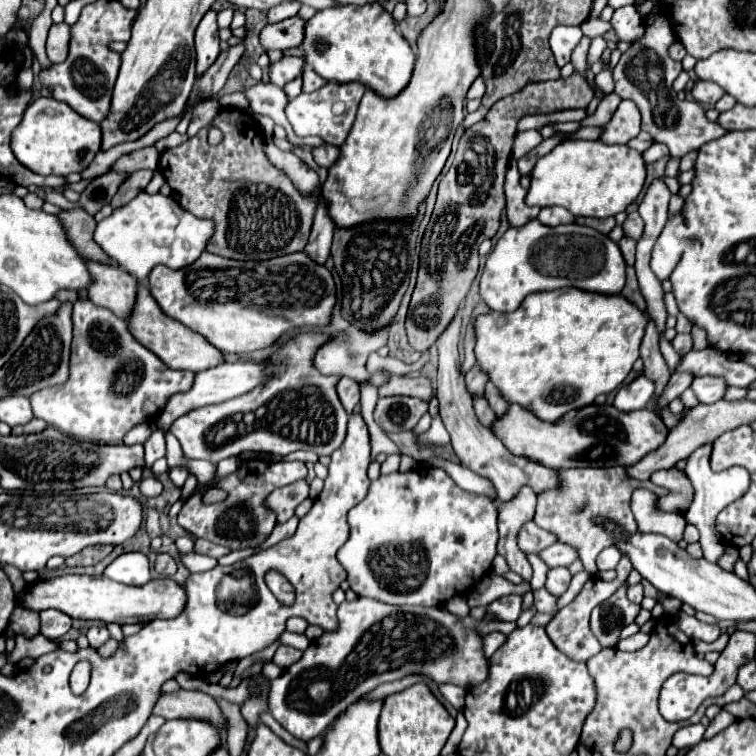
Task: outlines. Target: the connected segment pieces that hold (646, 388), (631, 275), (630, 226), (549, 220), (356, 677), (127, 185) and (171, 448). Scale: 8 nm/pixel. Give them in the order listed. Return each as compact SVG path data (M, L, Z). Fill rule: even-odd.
M641 375L641 377L633 379L629 385L619 389L613 405L619 411L637 411L637 409L643 409L643 407L647 407L649 399L653 395L653 389L655 389L655 385L645 375Z
M627 267L627 283L625 283L621 293L623 293L625 299L629 299L631 303L635 303L639 309L645 311L645 299L641 295L639 287L637 287L637 277L635 277L635 269L633 267Z
M629 213L625 223L623 223L623 231L627 237L639 239L643 235L643 219L637 213Z
M545 207L541 209L539 217L537 217L541 223L549 225L549 227L555 227L555 225L563 225L563 223L571 223L575 217L563 209L563 207Z
M357 597L355 601L343 601L339 605L337 617L339 627L335 631L325 631L309 645L297 663L285 669L281 677L271 681L269 711L293 737L301 741L323 735L333 719L347 709L347 705L371 693L381 683L397 681L411 673L427 675L435 683L451 683L459 687L473 687L487 679L489 659L483 655L481 637L475 631L479 621L471 617L461 621L445 607L395 607L363 597Z
M149 169L147 171L135 171L135 173L131 173L131 177L121 185L121 189L117 191L117 195L113 197L111 207L117 209L117 207L127 205L137 193L145 191L145 187L149 185L151 179L153 179L153 171L149 171Z
M167 433L167 463L169 463L169 469L171 467L183 467L183 451L179 447L179 441Z

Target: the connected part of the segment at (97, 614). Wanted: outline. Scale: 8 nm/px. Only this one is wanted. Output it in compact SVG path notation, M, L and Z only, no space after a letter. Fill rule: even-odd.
M63 575L45 581L31 583L23 593L17 595L17 605L25 609L33 609L37 613L45 609L59 609L67 613L71 619L93 619L103 623L149 623L153 619L169 619L177 617L185 605L185 589L177 585L173 579L161 577L153 579L143 587L131 587L117 581L107 579L105 575L91 577L91 575Z

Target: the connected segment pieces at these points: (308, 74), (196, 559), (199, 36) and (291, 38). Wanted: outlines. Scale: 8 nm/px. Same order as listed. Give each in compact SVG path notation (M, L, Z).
M305 67L305 71L303 71L303 91L311 93L311 91L323 87L323 85L325 85L325 81L315 71L311 71L309 67Z
M179 553L181 563L191 571L191 573L199 573L199 571L209 571L217 565L217 559L207 557L207 555L199 555L199 553Z
M209 11L197 31L195 31L195 49L197 49L197 77L201 77L219 55L219 35L217 35L217 13Z
M289 17L281 23L267 25L261 33L259 39L265 49L289 49L289 47L299 47L303 43L303 27L305 19L301 17Z

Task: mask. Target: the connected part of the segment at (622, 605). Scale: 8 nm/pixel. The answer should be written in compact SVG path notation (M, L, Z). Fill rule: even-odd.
M621 585L619 591L605 601L605 605L599 605L591 613L591 631L599 639L601 647L615 647L621 635L621 629L635 621L639 613L639 605L633 605L627 599L627 585Z

